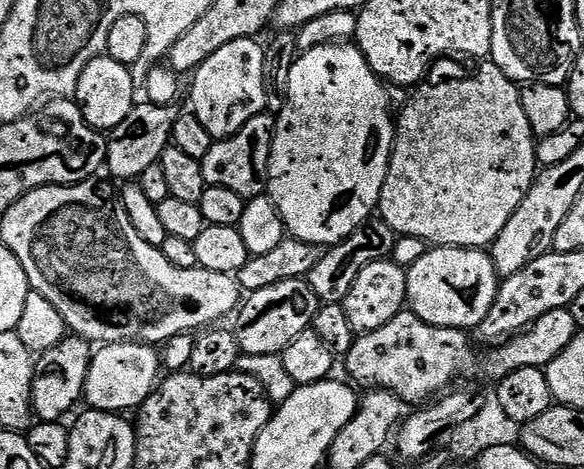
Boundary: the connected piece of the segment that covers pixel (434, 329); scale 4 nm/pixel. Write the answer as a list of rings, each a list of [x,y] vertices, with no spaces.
[[[403,310],[380,330],[363,332],[355,339],[344,357],[346,372],[355,385],[387,388],[402,399],[403,405],[418,406],[445,393],[457,376],[470,376],[477,370],[478,356],[466,336],[461,328],[432,326],[414,312]]]

